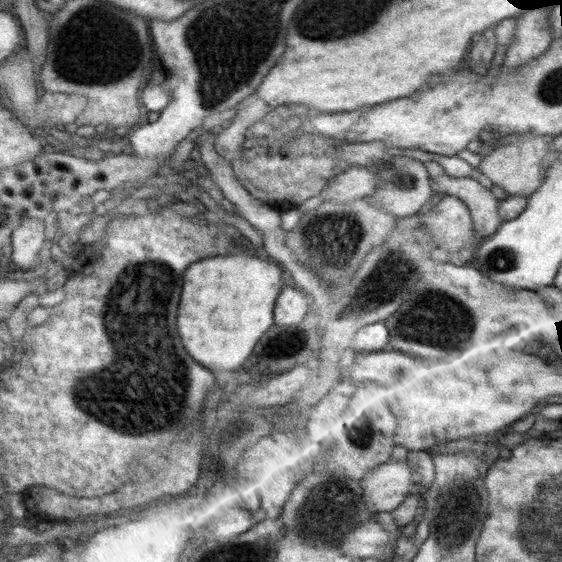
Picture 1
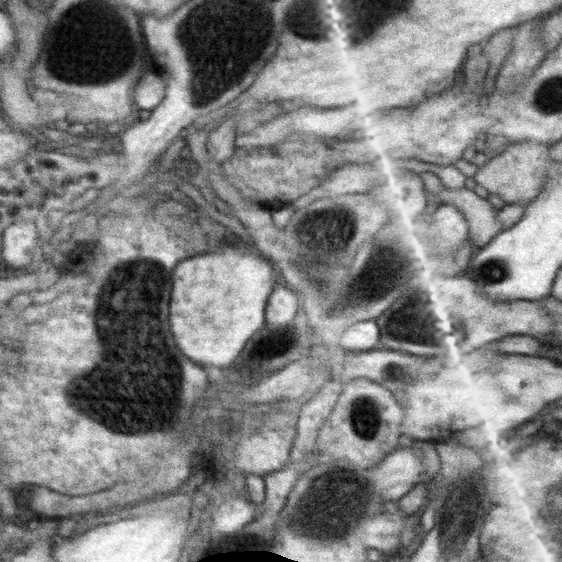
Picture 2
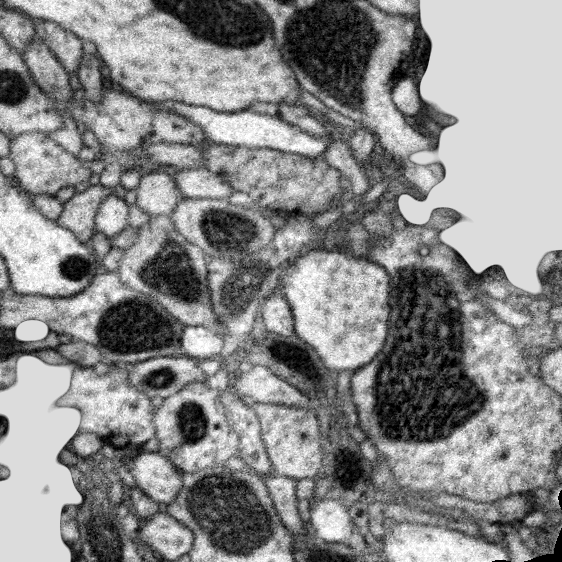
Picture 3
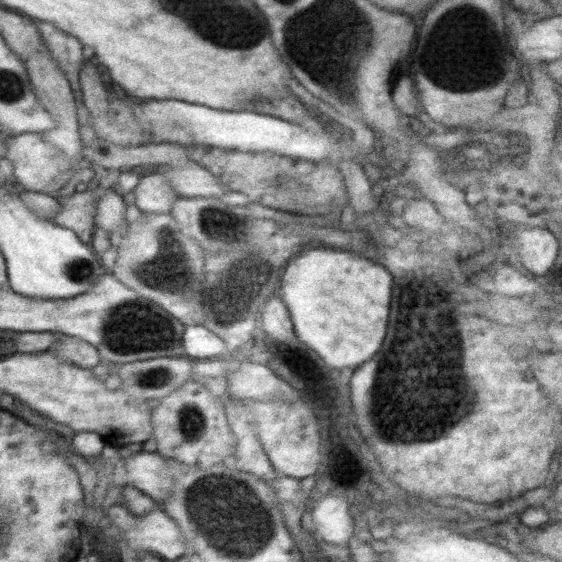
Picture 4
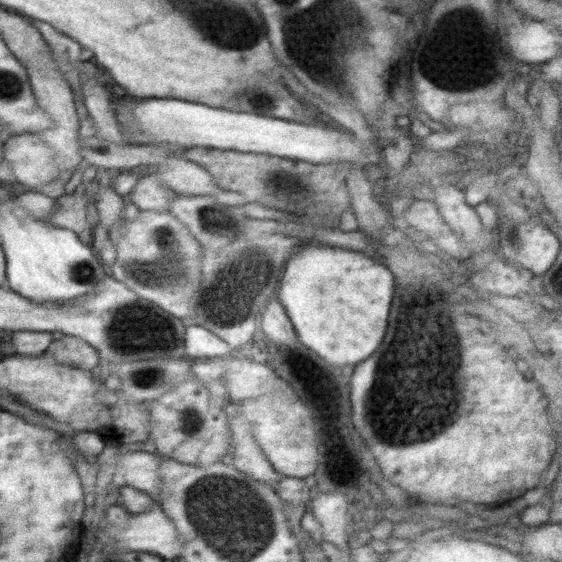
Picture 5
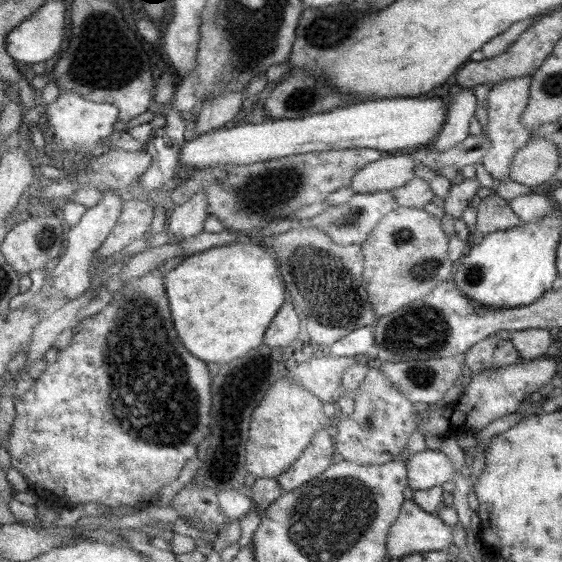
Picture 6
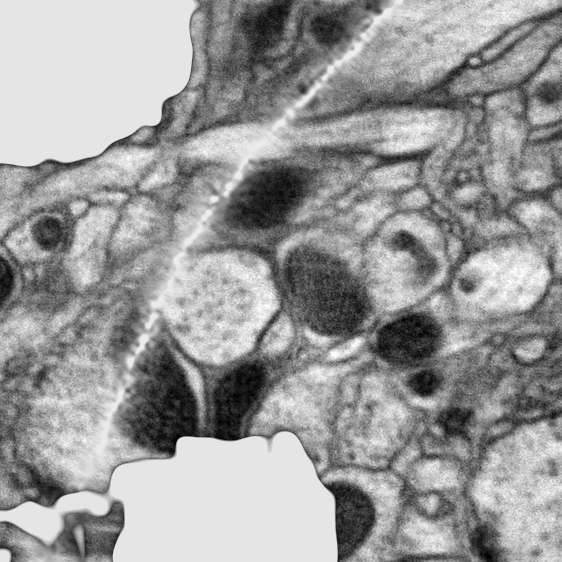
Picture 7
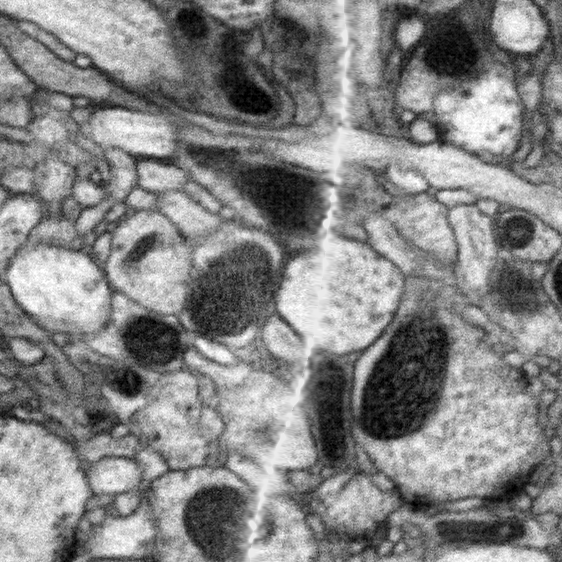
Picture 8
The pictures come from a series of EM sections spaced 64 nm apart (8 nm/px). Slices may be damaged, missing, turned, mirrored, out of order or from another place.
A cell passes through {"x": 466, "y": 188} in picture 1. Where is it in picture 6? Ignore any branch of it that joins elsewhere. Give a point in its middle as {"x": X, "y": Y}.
{"x": 494, "y": 215}

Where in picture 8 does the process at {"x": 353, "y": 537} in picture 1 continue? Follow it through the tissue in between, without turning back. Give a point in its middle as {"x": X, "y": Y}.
{"x": 128, "y": 538}

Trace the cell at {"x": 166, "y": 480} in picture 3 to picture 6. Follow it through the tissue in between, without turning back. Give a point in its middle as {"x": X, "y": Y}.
{"x": 429, "y": 469}

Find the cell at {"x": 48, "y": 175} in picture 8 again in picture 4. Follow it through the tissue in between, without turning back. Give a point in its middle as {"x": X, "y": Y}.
{"x": 50, "y": 85}

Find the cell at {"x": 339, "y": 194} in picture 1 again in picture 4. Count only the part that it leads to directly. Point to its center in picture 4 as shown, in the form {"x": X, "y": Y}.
{"x": 193, "y": 182}

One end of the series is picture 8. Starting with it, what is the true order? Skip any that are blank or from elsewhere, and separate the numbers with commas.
8, 7, 6, 5, 4, 3, 2, 1

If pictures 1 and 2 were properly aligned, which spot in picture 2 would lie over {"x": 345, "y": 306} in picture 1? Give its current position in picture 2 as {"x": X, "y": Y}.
{"x": 336, "y": 304}

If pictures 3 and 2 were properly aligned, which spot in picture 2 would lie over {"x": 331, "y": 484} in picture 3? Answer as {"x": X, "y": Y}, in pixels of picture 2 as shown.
{"x": 228, "y": 478}

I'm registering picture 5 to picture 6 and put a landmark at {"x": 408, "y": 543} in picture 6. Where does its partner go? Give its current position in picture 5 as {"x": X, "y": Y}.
{"x": 153, "y": 543}

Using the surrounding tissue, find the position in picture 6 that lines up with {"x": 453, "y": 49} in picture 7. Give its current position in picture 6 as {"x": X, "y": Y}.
{"x": 457, "y": 43}

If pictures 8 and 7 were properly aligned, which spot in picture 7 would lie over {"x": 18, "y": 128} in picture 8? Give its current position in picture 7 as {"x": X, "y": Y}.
{"x": 538, "y": 128}

